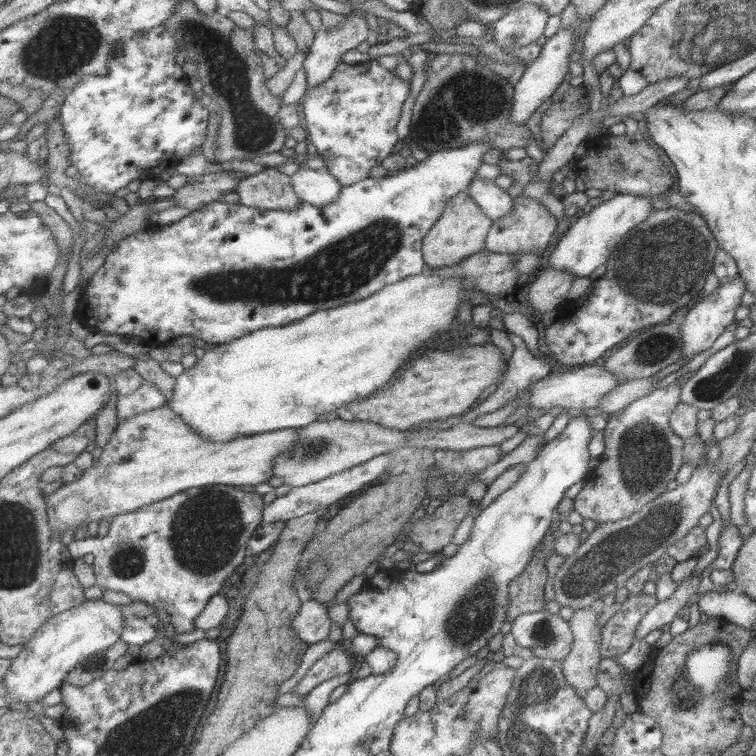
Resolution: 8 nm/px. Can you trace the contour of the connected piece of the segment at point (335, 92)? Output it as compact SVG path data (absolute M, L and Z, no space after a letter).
M374 59L357 65L341 63L328 80L315 86L306 94L301 110L307 137L315 146L317 153L326 161L327 170L330 170L344 187L369 178L375 166L380 165L385 158L394 154L393 148L399 142L397 124L401 120L405 100L410 94L409 82L389 75L387 68Z

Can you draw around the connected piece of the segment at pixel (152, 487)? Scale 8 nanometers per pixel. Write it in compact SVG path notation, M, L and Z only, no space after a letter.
M167 406L156 408L153 411L137 413L133 417L121 419L115 429L109 445L103 448L100 458L95 461L90 469L87 469L79 479L64 483L55 492L46 496L49 506L49 522L53 530L67 532L77 530L81 524L91 524L99 518L110 520L119 514L135 512L139 508L145 508L153 502L171 498L180 492L193 488L211 487L217 485L255 486L265 480L269 480L275 474L275 459L277 455L293 449L293 445L299 441L299 429L281 429L275 432L263 432L253 436L239 436L229 442L211 442L209 438L201 436L191 428L181 414Z

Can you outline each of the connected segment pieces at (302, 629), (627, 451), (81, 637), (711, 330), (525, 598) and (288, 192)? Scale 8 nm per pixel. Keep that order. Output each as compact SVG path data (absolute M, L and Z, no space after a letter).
M305 599L299 615L293 620L292 628L301 640L309 644L327 641L333 628L329 607L317 600Z
M687 372L663 388L653 389L630 402L620 412L613 413L606 418L606 427L603 429L604 451L598 456L597 467L588 473L581 490L573 498L573 510L582 518L589 518L595 523L615 522L629 517L631 513L641 509L647 501L667 491L666 484L676 478L677 471L682 465L684 443L684 439L673 434L669 426L669 415L679 402L681 385L691 375L693 372Z
M103 599L87 600L83 605L47 620L27 643L27 648L12 659L3 679L8 693L5 698L9 703L27 706L31 702L41 702L52 690L61 690L65 678L73 668L77 668L86 658L101 652L101 649L112 647L121 640L125 622L122 609L123 606L108 604Z
M740 275L735 276L733 280L725 278L719 281L717 288L707 296L699 299L692 308L686 313L684 320L678 324L679 336L681 336L681 350L679 359L686 359L689 361L693 357L704 350L707 350L713 344L713 341L728 324L735 320L733 314L735 308L739 306L741 294L745 291L745 282L743 282Z
M550 529L545 532L541 542L535 548L528 566L517 576L508 589L509 604L507 621L512 621L527 612L538 612L545 609L544 585L547 582L546 559L554 558L554 539L557 533Z
M265 167L262 172L245 177L235 191L240 196L239 202L262 210L296 210L303 204L293 186L292 176L279 172L275 167Z

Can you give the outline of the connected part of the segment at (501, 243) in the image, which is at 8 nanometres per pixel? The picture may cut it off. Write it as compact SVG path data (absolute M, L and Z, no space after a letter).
M522 194L513 198L513 207L503 217L492 222L485 239L489 252L505 254L546 255L551 234L558 228L558 221L542 206L541 202Z

